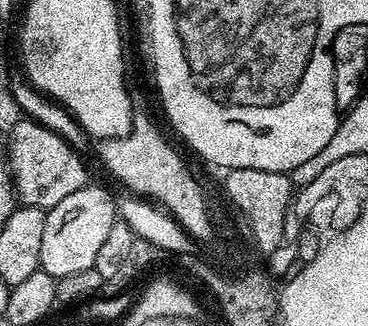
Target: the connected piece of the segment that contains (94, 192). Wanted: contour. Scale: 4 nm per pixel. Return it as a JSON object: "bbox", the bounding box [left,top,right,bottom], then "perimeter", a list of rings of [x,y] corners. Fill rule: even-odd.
{"bbox":[40,184,118,279],"perimeter":[[[86,184],[78,192],[70,192],[66,200],[58,200],[46,213],[46,224],[42,232],[40,269],[51,278],[60,279],[95,267],[98,252],[110,228],[118,221],[116,202],[100,186]]]}

